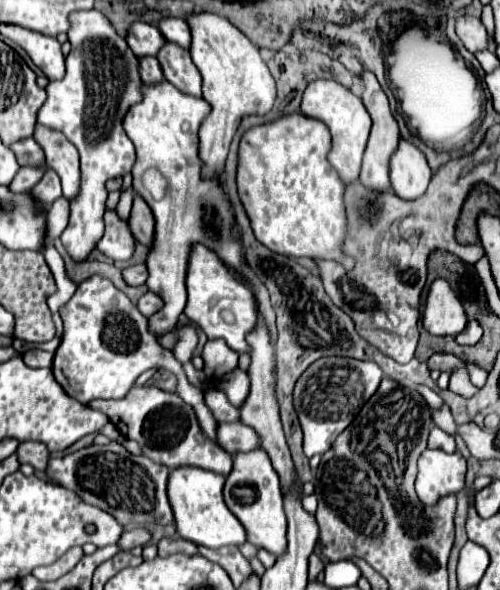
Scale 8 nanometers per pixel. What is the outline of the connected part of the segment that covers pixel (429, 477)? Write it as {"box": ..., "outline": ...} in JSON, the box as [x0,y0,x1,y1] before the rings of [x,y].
{"box":[416,449,466,503],"outline":[[[426,449],[418,459],[416,489],[422,503],[436,503],[448,493],[464,489],[466,459],[456,453],[442,449]]]}

